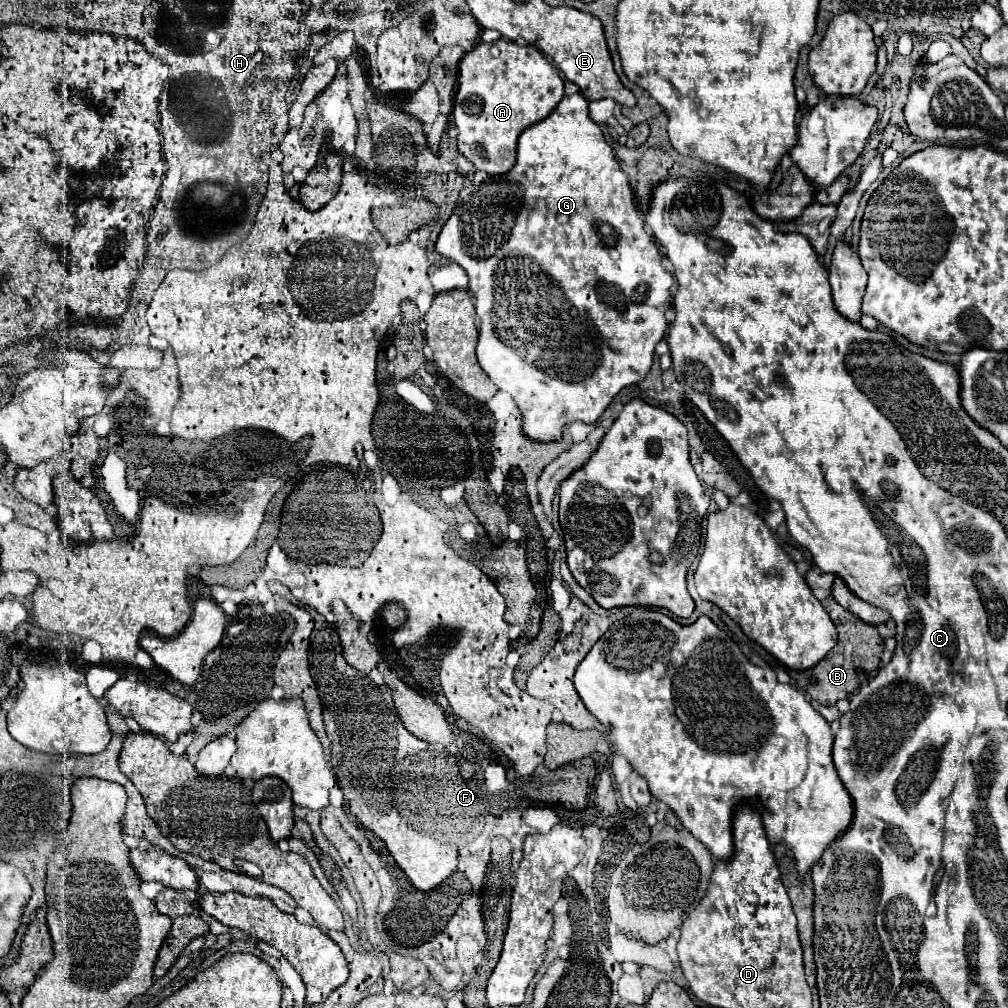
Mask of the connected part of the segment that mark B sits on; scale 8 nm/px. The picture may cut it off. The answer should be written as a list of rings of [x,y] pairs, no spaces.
[[[833,597],[825,599],[823,607],[829,611],[831,621],[837,625],[839,643],[813,669],[803,671],[803,683],[805,683],[805,693],[811,699],[817,699],[821,705],[835,705],[839,699],[849,699],[853,695],[853,691],[861,687],[863,675],[867,681],[869,673],[877,671],[879,655],[883,651],[883,639],[879,637],[879,633],[873,625],[867,625],[861,619],[857,619],[851,611],[845,611]]]

